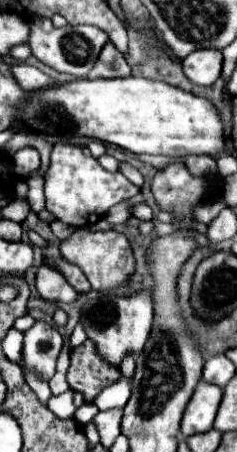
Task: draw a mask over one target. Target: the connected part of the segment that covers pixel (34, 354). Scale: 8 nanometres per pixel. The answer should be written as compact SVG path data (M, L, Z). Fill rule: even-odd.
M37 321L29 331L25 331L23 359L25 365L37 371L43 379L51 379L55 373L55 363L63 347L63 337L59 331L43 321Z

